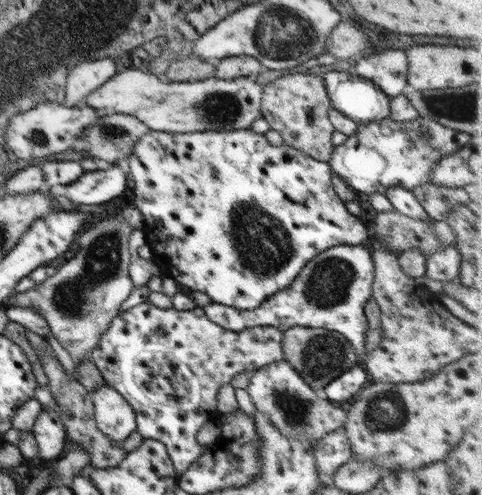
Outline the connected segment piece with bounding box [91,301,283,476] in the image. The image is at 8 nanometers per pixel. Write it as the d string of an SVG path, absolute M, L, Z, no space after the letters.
M149 301L140 303L114 316L108 330L100 336L100 344L91 352L105 384L120 392L132 406L136 416L136 431L143 438L158 440L166 446L176 474L180 476L200 455L207 451L198 444L196 433L207 422L221 425L222 413L216 409L217 393L223 384L231 382L240 372L253 372L283 359L283 332L274 326L256 326L234 332L212 322L202 307L179 311L162 310Z

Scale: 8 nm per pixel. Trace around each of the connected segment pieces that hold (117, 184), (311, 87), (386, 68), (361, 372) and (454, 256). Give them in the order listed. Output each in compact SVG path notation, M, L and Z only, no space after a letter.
M115 165L110 170L85 172L78 180L67 184L68 197L64 200L64 204L69 207L78 207L81 204L100 205L110 202L112 198L124 192L127 194L128 190L130 190L130 181Z
M310 73L288 74L286 78L286 90L280 84L280 77L263 86L261 117L270 124L271 130L283 136L284 145L295 147L315 160L328 163L335 150L332 138L336 131L329 120L328 112L333 106L326 92L324 79Z
M386 50L358 60L356 75L371 80L390 98L402 95L406 88L408 60L402 50Z
M363 365L354 366L328 383L322 395L334 404L342 405L344 400L354 400L354 396L369 379Z
M452 244L427 257L425 274L433 280L452 284L458 279L460 266L460 252Z

